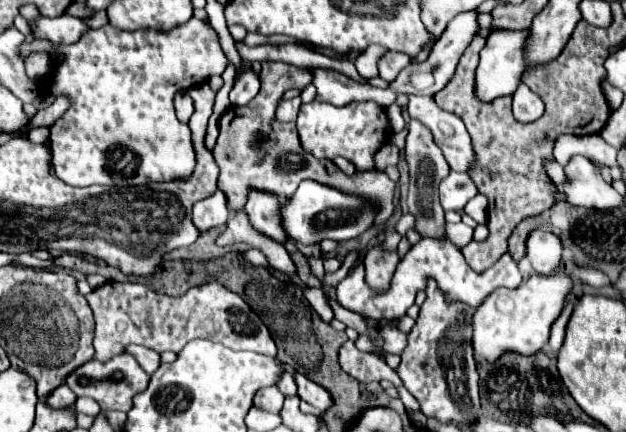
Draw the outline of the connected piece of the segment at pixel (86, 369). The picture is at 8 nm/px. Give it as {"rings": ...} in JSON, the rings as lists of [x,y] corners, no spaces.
{"rings":[[[116,355],[114,359],[100,363],[96,359],[84,363],[82,367],[78,367],[76,371],[72,371],[66,377],[66,385],[80,397],[80,395],[88,395],[92,399],[96,399],[102,407],[102,411],[130,411],[132,407],[132,397],[138,391],[144,391],[148,385],[150,375],[136,363],[136,359],[132,355]]]}

